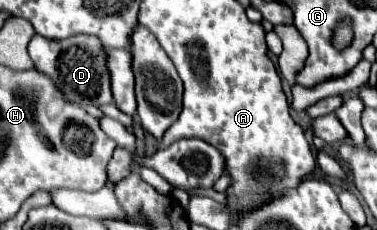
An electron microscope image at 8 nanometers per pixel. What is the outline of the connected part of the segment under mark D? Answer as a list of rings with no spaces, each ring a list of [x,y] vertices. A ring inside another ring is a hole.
[[[34,36],[28,44],[28,54],[34,62],[34,68],[42,74],[46,74],[56,88],[64,94],[64,98],[72,104],[110,104],[110,76],[106,72],[106,48],[102,48],[100,40],[94,40],[92,36],[72,36],[66,40],[46,40],[42,36]]]

